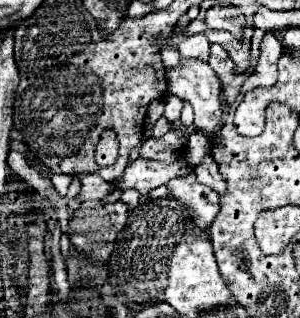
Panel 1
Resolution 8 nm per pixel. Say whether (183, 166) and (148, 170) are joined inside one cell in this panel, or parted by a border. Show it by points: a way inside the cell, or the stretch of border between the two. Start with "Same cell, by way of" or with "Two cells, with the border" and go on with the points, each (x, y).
Same cell, by way of (174, 167), (152, 175)

